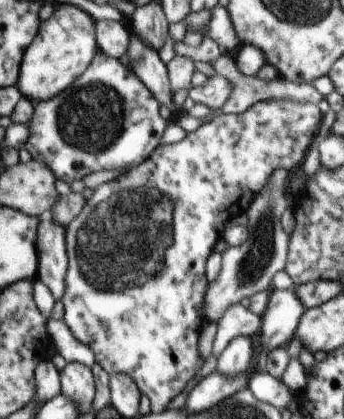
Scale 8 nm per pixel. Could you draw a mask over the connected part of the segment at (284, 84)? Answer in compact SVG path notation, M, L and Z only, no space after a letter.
M220 55L220 57L210 64L217 71L218 75L225 76L232 83L232 92L230 98L225 102L225 105L222 108L218 108L215 111L215 115L223 114L238 114L248 110L253 104L256 104L260 101L270 100L270 99L288 99L297 103L307 102L320 104L324 96L321 92L318 92L312 83L293 83L287 81L280 76L273 81L266 82L264 79L258 78L256 75L248 76L242 74L235 63L236 59L228 55Z

